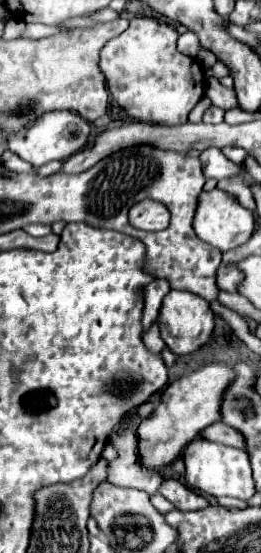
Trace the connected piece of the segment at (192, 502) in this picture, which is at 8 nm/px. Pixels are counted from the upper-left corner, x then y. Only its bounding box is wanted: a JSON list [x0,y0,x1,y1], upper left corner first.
[159,479,209,511]

